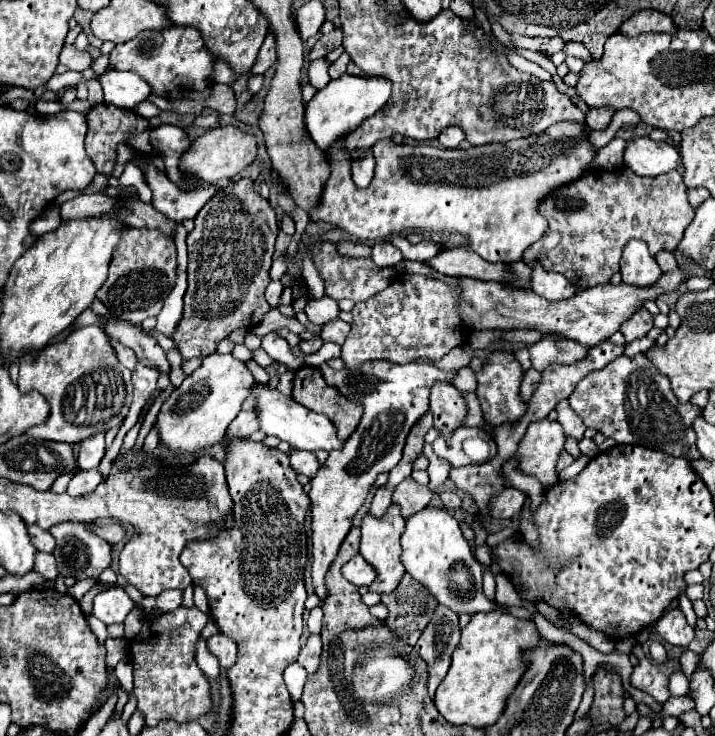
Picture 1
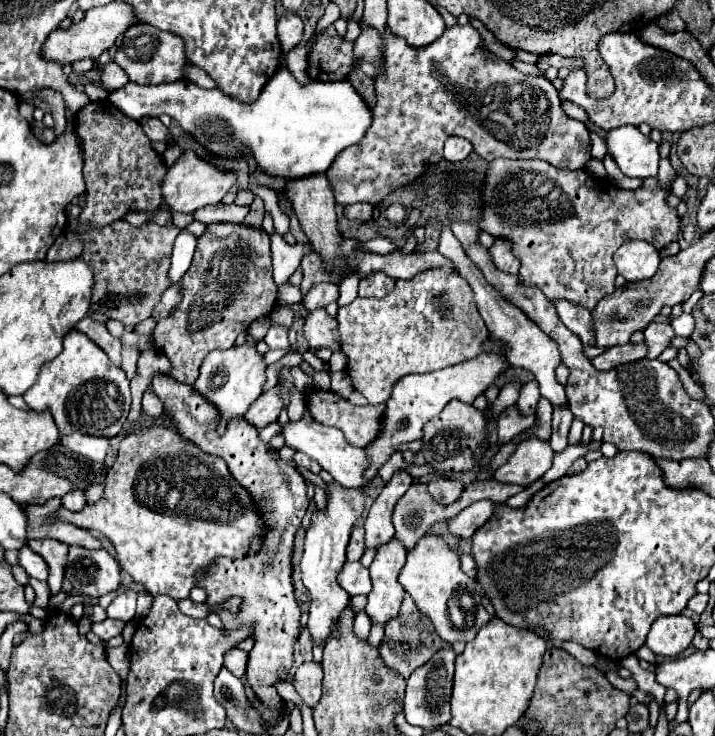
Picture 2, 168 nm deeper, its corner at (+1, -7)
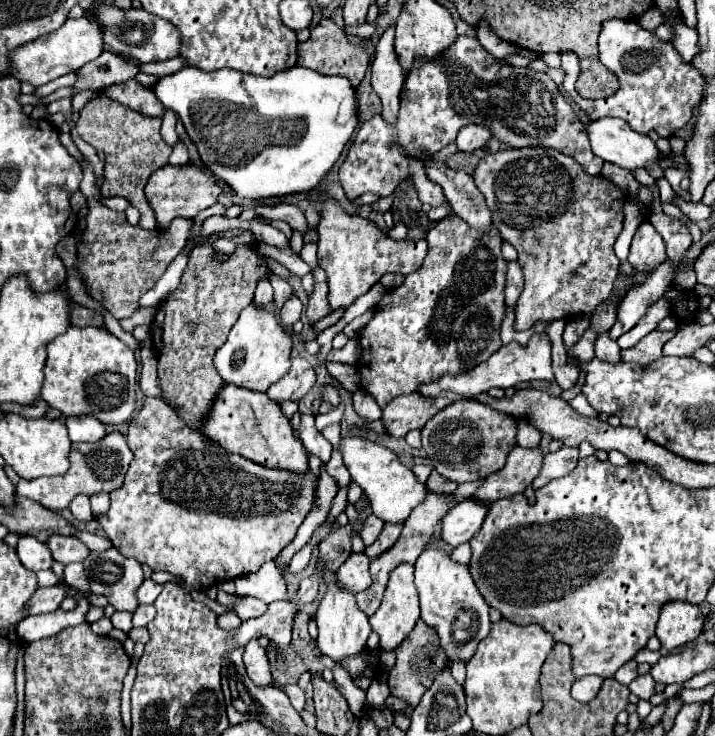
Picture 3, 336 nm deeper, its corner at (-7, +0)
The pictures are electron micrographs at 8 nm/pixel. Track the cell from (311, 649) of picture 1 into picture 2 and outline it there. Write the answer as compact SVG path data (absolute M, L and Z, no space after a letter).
M304 662L294 672L294 688L300 694L300 698L314 708L316 702L320 702L322 696L322 668L316 662Z

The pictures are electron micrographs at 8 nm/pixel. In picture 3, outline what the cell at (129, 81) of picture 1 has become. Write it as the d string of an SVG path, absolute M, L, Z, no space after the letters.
M188 65L188 69L158 79L150 89L166 109L178 113L186 133L198 145L202 161L224 179L236 195L246 199L282 197L314 189L338 161L346 143L358 129L358 99L348 77L328 77L300 65L272 77L256 77L236 69L206 73Z

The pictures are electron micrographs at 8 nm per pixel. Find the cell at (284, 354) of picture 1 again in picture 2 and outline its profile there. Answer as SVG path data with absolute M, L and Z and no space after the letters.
M270 326L270 330L264 336L264 342L274 348L288 348L288 330L284 326Z

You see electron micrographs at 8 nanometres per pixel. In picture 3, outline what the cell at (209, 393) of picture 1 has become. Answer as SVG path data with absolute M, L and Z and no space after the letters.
M248 305L240 313L234 327L230 329L226 343L216 351L214 367L218 375L224 379L224 383L232 383L252 391L266 391L272 383L284 377L284 373L288 373L290 349L292 349L292 337L280 325L278 317L260 307Z

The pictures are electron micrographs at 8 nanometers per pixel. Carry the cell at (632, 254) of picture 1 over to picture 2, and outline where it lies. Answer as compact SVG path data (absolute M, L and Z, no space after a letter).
M626 242L616 250L614 262L618 274L622 274L628 282L638 282L656 274L660 252L648 242Z

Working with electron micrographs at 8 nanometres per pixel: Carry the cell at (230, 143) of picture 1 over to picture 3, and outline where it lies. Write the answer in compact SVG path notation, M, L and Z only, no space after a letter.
M192 163L180 165L180 167L166 165L158 171L154 171L152 177L148 179L148 185L146 185L146 197L156 213L156 221L158 221L160 229L168 227L174 217L194 219L202 209L212 207L218 201L220 193L222 193L222 189L214 181L214 177L210 177L208 173L204 173L200 167L196 167Z

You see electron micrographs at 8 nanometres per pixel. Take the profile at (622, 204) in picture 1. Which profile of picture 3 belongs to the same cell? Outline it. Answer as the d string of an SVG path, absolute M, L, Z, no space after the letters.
M506 149L506 151L498 151L498 153L488 153L476 167L474 173L476 179L476 187L480 189L480 193L486 199L488 209L492 211L492 219L494 219L494 227L500 231L500 235L510 241L514 245L514 249L518 251L518 261L524 269L524 291L516 303L516 329L524 331L530 329L536 321L552 321L552 319L564 319L564 317L576 317L576 315L588 315L588 309L596 309L596 305L600 305L600 301L604 301L604 297L608 297L612 293L612 283L614 277L618 273L620 261L614 255L614 241L622 231L622 223L624 223L624 203L628 201L628 193L622 191L620 187L616 187L612 181L604 179L604 177L592 177L588 175L580 165L576 165L576 161L572 161L572 157L562 155L556 149Z

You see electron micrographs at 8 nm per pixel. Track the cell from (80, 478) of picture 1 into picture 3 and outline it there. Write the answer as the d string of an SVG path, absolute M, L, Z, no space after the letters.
M76 495L70 503L70 511L76 519L80 521L90 521L92 519L92 509L90 509L90 497L88 495Z

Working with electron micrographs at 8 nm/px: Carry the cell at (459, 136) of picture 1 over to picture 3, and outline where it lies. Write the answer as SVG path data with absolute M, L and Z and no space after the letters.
M466 125L464 129L460 129L460 133L456 137L456 147L458 147L458 151L474 151L474 149L482 147L488 139L490 139L488 129L478 127L478 125Z

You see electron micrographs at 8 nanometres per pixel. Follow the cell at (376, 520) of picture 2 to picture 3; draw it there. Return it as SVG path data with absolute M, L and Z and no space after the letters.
M384 523L384 529L382 533L378 535L378 539L366 549L368 557L378 557L380 553L384 553L386 549L390 549L392 543L396 543L396 539L400 537L400 531L402 531L402 525L400 523Z

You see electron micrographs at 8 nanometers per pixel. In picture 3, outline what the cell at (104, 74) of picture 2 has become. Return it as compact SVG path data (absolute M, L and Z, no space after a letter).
M176 57L176 59L168 59L168 61L154 61L154 63L142 63L138 65L138 69L142 73L148 73L148 75L156 75L156 77L166 77L166 75L172 75L176 71L180 71L182 67L186 67L188 61L184 57Z

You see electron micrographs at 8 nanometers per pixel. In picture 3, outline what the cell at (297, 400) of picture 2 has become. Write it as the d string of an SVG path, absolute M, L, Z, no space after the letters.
M300 415L300 427L298 427L298 437L304 443L306 451L320 457L324 463L330 461L332 455L332 445L322 437L322 433L314 427L314 415Z

